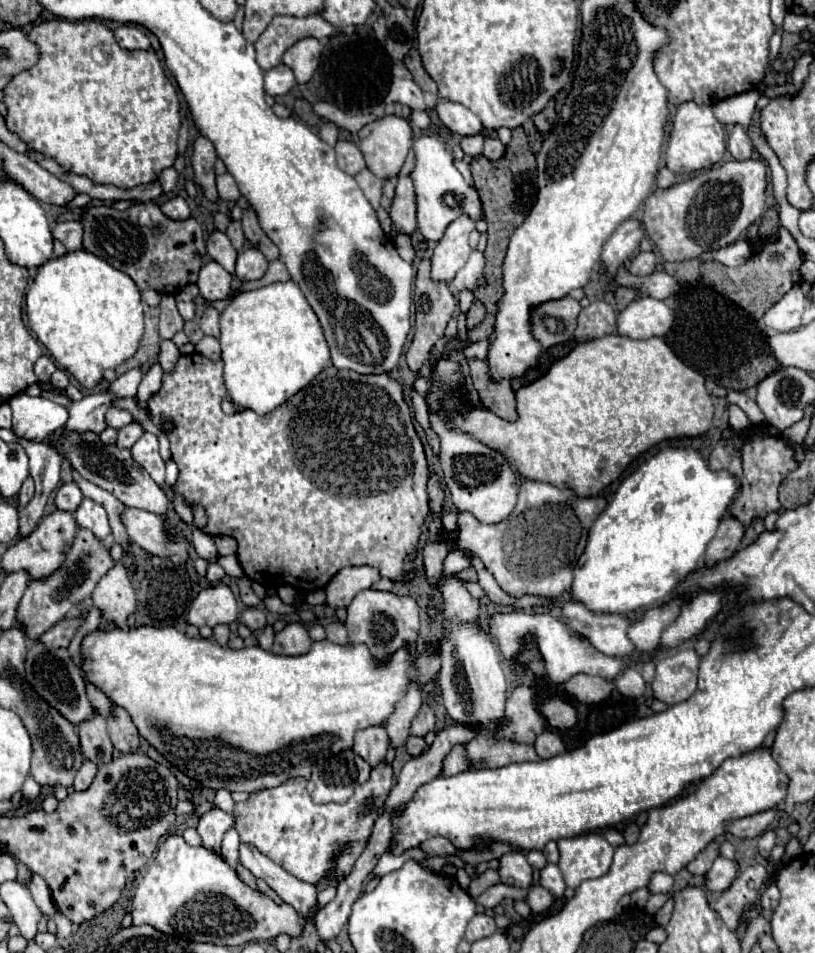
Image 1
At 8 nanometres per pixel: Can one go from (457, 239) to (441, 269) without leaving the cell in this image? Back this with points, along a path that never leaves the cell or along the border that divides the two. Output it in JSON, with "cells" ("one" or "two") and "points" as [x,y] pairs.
{"cells":"one","points":[[449,257]]}

